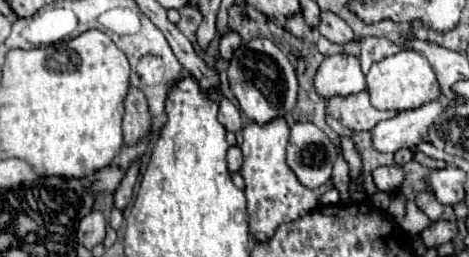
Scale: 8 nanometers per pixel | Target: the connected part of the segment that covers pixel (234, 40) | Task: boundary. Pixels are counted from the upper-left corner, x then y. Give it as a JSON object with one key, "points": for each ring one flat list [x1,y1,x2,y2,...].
{"points":[[236,31,224,33,222,39,220,39,220,57,222,59,230,59,232,53,234,53,234,49,240,47,240,43,242,43,242,39,240,39,240,35]]}

